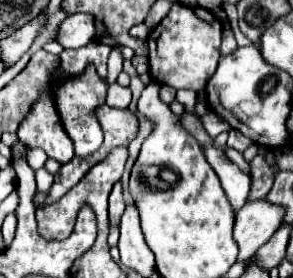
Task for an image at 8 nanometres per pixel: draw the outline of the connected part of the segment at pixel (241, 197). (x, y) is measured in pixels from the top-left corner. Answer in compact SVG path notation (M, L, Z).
M203 148L207 162L211 164L211 168L217 172L221 186L229 198L229 204L233 208L233 212L237 214L239 208L243 208L243 204L247 202L247 192L251 190L251 178L249 174L243 174L221 150L217 148Z

